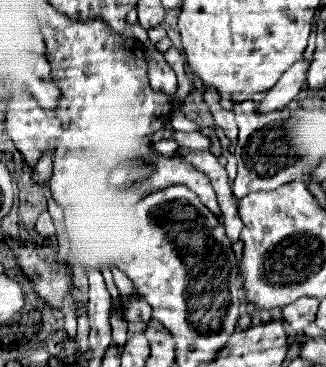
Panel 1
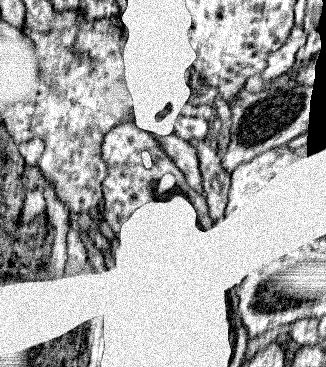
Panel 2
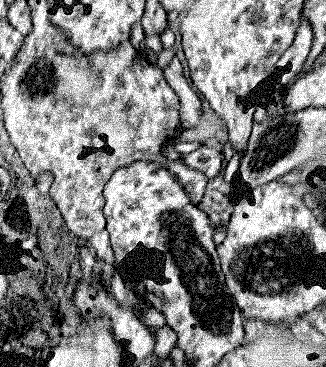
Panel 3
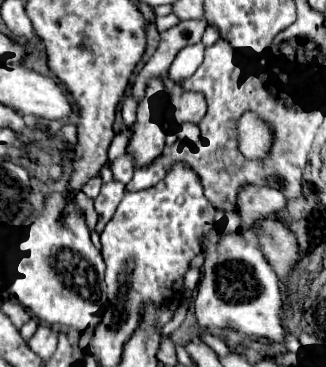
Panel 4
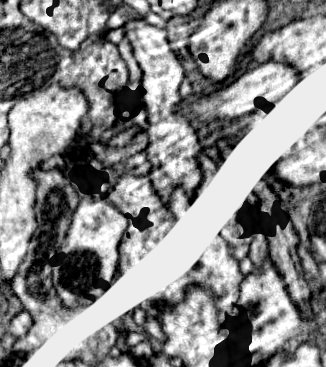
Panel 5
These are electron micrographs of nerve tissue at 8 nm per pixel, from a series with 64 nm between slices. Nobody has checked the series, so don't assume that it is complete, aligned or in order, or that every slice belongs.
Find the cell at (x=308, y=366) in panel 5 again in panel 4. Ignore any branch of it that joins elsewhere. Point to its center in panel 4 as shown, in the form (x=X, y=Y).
(x=44, y=342)

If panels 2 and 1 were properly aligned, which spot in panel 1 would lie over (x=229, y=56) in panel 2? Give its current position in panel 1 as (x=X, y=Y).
(x=235, y=69)

